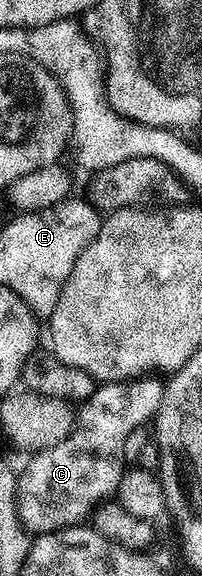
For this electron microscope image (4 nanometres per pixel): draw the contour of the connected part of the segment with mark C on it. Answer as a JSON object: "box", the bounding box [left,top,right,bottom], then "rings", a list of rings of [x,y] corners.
{"box":[18,374,164,534],"rings":[[[147,374],[133,380],[121,382],[102,382],[95,387],[93,394],[81,401],[76,412],[74,429],[64,442],[35,452],[29,457],[26,469],[18,476],[18,517],[22,519],[26,531],[31,534],[55,532],[61,528],[73,528],[81,525],[82,520],[97,507],[97,504],[113,497],[127,463],[124,458],[124,442],[132,430],[149,425],[158,415],[158,407],[164,398],[164,384],[161,379]]]}

